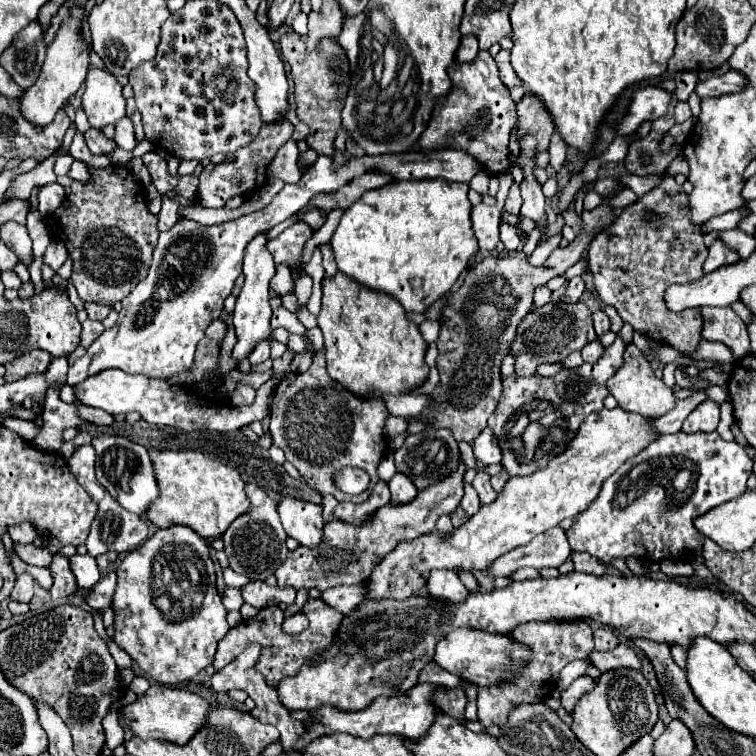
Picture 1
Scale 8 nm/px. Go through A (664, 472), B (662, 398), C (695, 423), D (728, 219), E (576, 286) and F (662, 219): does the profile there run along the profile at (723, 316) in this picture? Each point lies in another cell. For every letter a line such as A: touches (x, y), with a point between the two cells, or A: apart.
A: apart
B: apart
C: apart
D: apart
E: apart
F: touches (702, 323)

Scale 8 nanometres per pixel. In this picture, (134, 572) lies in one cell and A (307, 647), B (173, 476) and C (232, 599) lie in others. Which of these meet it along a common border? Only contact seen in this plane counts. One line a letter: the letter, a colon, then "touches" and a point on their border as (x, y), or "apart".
A: touches (218, 643)
B: touches (187, 527)
C: touches (223, 604)

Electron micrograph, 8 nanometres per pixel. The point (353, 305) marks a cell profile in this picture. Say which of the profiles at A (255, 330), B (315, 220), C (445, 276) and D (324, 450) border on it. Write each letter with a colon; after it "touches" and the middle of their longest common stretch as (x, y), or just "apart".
A: apart
B: apart
C: touches (374, 291)
D: touches (339, 382)

